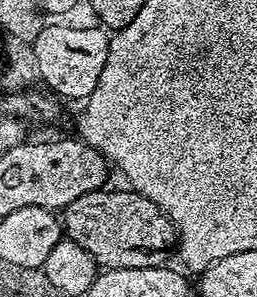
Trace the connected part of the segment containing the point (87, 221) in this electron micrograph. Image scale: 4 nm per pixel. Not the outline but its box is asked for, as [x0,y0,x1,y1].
[61,189,177,269]

